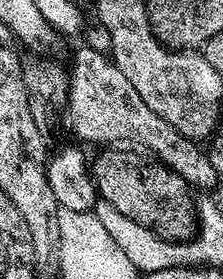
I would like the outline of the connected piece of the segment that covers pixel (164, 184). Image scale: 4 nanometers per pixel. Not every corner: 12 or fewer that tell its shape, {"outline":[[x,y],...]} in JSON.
{"outline":[[136,148],[90,162],[97,195],[159,238],[195,235],[198,206]]}

